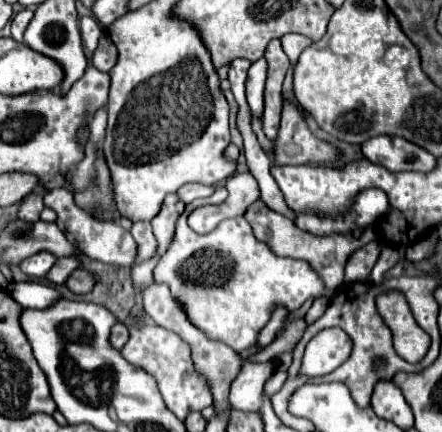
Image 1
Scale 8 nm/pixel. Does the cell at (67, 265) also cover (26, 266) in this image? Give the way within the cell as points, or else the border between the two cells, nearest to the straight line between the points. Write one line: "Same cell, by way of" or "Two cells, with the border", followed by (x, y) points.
Two cells, with the border (44, 278), (47, 274), (47, 271), (51, 269), (51, 267), (55, 264), (55, 261), (57, 261), (57, 258)

